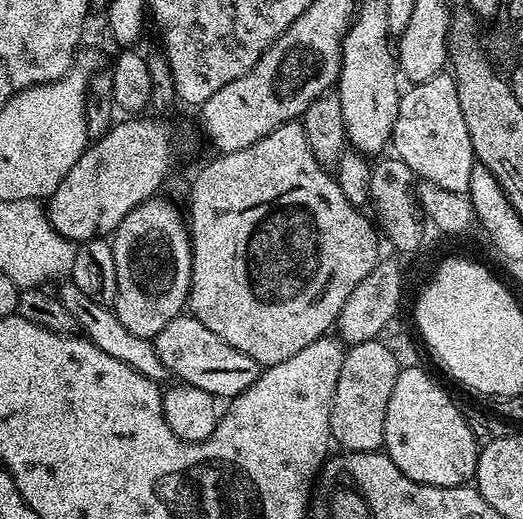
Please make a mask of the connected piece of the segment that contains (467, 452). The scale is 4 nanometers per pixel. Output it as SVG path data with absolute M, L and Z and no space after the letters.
M421 367L402 368L395 379L395 391L391 391L391 403L387 403L387 419L385 420L385 443L384 452L388 453L391 460L395 463L395 467L399 467L399 471L403 471L403 475L407 475L407 479L415 479L415 483L423 483L424 485L434 485L435 487L455 487L472 482L477 475L477 455L479 446L475 438L471 435L471 427L467 427L467 419L463 419L461 414L461 405L453 402L449 398L449 393L432 377L429 373L424 373Z

